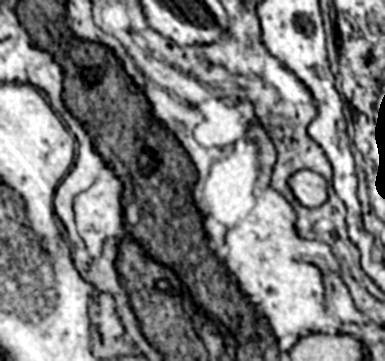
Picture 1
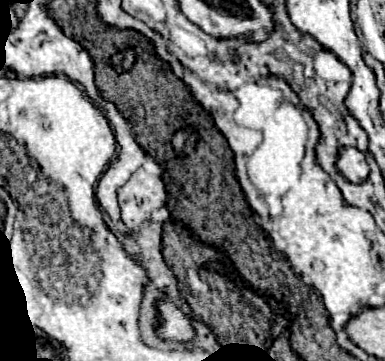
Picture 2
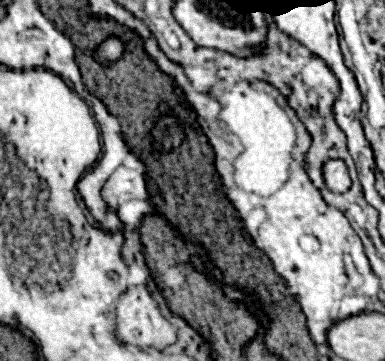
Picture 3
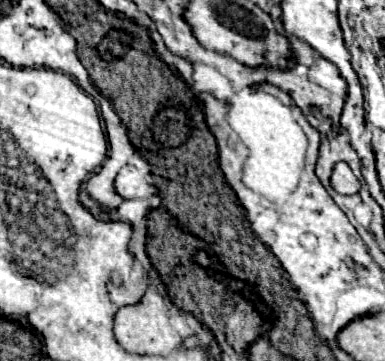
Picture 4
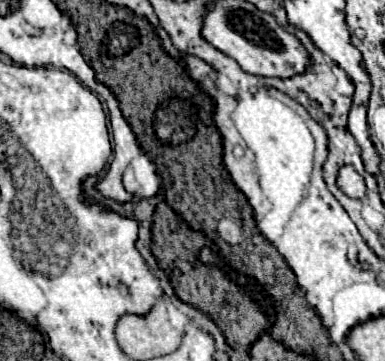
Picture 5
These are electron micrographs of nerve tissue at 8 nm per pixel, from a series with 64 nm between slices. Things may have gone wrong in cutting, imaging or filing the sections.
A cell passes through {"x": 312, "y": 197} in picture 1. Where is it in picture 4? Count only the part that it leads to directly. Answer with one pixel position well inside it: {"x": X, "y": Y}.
{"x": 342, "y": 180}

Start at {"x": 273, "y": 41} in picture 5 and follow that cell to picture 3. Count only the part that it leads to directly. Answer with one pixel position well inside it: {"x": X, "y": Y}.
{"x": 210, "y": 11}

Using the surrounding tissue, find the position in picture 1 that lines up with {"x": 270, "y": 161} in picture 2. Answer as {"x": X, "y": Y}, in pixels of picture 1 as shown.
{"x": 234, "y": 182}

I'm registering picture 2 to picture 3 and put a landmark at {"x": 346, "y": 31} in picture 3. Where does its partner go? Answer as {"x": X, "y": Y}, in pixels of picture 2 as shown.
{"x": 365, "y": 25}

